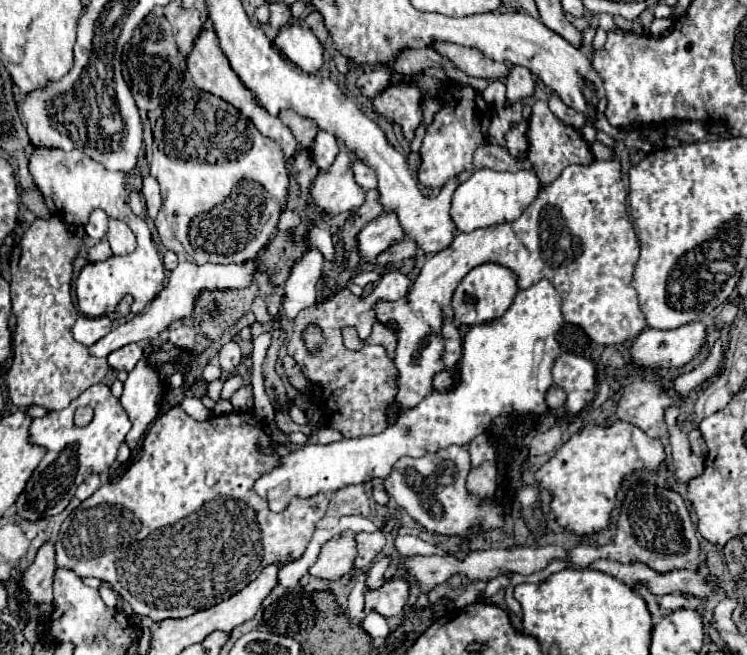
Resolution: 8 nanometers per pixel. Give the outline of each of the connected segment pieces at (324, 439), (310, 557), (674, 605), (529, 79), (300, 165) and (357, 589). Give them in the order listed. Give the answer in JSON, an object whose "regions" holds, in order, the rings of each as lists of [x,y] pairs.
{"regions":[[[[326,426],[326,428],[320,428],[316,436],[318,436],[318,442],[320,442],[320,444],[338,442],[338,440],[342,440],[342,438],[344,438],[344,436],[342,436],[342,432],[338,432],[334,426]]],[[[318,528],[318,530],[314,532],[314,536],[312,536],[312,540],[310,540],[310,544],[308,544],[308,548],[306,548],[306,552],[304,552],[304,556],[298,558],[298,560],[294,560],[294,562],[290,562],[290,564],[286,564],[286,566],[278,572],[278,584],[280,584],[280,586],[290,586],[290,588],[294,588],[294,586],[300,582],[300,578],[308,574],[310,566],[318,560],[318,554],[320,554],[320,550],[322,550],[322,544],[328,542],[328,540],[330,540],[330,530]]],[[[666,594],[660,598],[660,608],[666,608],[666,610],[678,610],[678,608],[688,608],[688,606],[690,606],[690,596]]],[[[512,66],[510,74],[506,76],[506,100],[508,104],[520,102],[520,100],[528,100],[534,94],[534,76],[528,68],[524,66]]],[[[302,150],[294,162],[292,162],[292,178],[294,182],[300,186],[300,190],[306,194],[310,190],[310,182],[312,178],[318,174],[318,166],[312,162],[310,158],[310,152],[308,150]]],[[[364,572],[364,574],[358,576],[356,586],[354,586],[354,592],[352,592],[350,598],[348,598],[350,618],[352,618],[352,620],[358,620],[358,622],[362,622],[362,618],[364,618],[362,610],[364,610],[364,586],[366,586],[366,576],[368,576],[368,572]]]]}

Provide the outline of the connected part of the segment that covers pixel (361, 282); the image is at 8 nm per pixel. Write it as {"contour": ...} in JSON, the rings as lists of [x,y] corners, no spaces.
{"contour":[[[373,270],[369,272],[362,272],[362,273],[356,274],[352,278],[352,282],[364,288],[368,283],[377,282],[380,279],[380,277],[381,276]]]}

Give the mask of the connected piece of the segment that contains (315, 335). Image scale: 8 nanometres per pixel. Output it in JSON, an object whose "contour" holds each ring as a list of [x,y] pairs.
{"contour":[[[310,326],[306,332],[304,332],[304,342],[306,342],[306,346],[312,350],[312,348],[318,348],[320,344],[322,344],[322,340],[324,340],[324,336],[322,336],[322,332],[316,328],[316,326]]]}

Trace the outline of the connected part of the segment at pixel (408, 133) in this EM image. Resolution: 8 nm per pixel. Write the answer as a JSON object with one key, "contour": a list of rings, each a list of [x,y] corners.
{"contour":[[[394,84],[372,98],[376,112],[388,122],[398,122],[408,140],[414,138],[414,130],[422,122],[420,88],[416,84]]]}

